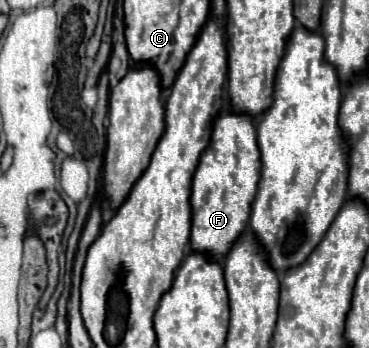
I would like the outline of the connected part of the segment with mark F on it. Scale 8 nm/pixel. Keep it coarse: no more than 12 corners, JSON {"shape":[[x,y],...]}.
{"shape":[[218,115],[192,181],[192,251],[228,255],[248,227],[252,117]]}

